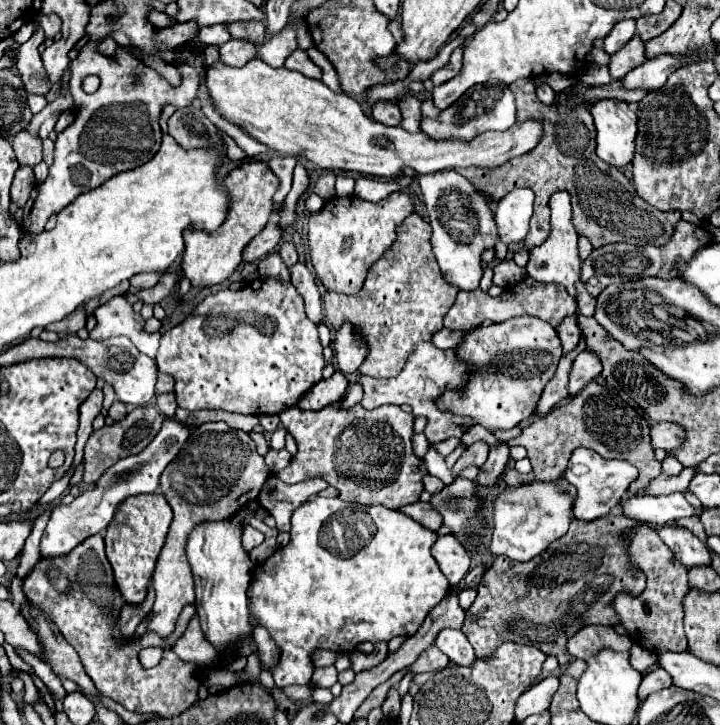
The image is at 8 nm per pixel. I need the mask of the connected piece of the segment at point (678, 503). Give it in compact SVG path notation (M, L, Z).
M671 493L663 497L631 497L627 501L621 501L621 505L623 515L655 525L665 525L695 515L695 509L687 503L683 493Z

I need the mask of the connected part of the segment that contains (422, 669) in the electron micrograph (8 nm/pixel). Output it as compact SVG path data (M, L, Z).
M427 647L413 665L409 665L407 673L411 675L419 675L419 673L427 673L427 671L435 671L435 669L445 669L449 663L449 657L445 657L445 653L437 647Z

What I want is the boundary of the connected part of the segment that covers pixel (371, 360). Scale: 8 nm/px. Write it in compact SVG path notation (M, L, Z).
M413 213L399 227L397 243L393 243L393 247L381 257L381 261L373 263L367 281L357 295L335 295L329 291L325 293L323 297L325 317L331 321L331 325L337 329L337 323L341 323L341 319L349 319L349 323L353 323L369 343L369 355L365 363L359 367L361 375L369 375L369 377L399 375L405 365L405 359L413 351L413 345L419 341L431 341L431 337L443 329L443 317L449 311L449 307L455 303L455 295L459 289L451 287L451 283L443 279L429 239L431 239L431 225Z

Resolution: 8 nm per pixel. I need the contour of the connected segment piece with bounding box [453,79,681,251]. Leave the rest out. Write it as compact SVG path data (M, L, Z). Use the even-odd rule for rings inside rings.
M519 79L509 85L509 89L515 95L517 103L517 121L523 123L529 117L545 119L545 135L541 143L529 151L529 155L521 155L517 159L511 159L505 165L499 165L495 169L481 169L477 173L477 167L469 169L453 169L459 175L467 177L477 191L481 191L487 199L495 201L501 199L505 193L509 193L515 187L527 187L535 193L533 203L533 217L531 217L531 229L525 237L525 249L531 251L533 247L541 245L549 233L550 207L549 200L557 191L567 191L571 195L571 207L573 207L573 227L577 235L587 237L593 247L603 247L607 243L631 243L631 245L657 245L661 247L667 243L667 239L673 233L673 227L681 219L679 211L659 211L645 203L643 199L637 201L637 193L633 183L615 167L609 167L603 159L595 153L595 125L593 117L587 107L569 107L553 111L555 117L549 119L549 107L545 107L537 95L535 85L531 79Z

